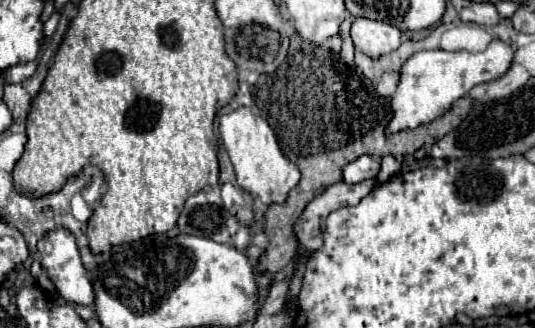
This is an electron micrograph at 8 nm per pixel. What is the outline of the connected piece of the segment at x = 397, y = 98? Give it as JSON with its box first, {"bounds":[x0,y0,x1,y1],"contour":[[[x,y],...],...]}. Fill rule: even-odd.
{"bounds":[385,41,513,135],"contour":[[[491,41],[491,45],[481,53],[469,51],[419,51],[411,55],[401,71],[399,71],[399,85],[395,93],[389,97],[391,119],[385,125],[385,135],[399,133],[405,129],[415,129],[423,123],[431,123],[433,119],[445,115],[449,107],[461,97],[465,97],[475,85],[493,81],[501,77],[513,61],[513,49],[503,41]]]}

